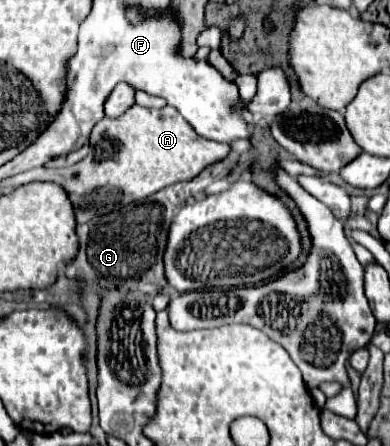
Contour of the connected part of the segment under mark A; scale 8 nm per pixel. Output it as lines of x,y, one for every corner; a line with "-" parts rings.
136,92
136,104
140,104
140,106
132,106
120,118
104,116
94,126
94,130
90,134
90,144
92,144
90,154
82,162
78,162
70,168
46,168
48,172
42,176
42,180
60,182
64,186
64,190
68,192
68,196
76,208
78,224
88,222
92,218
100,218
114,210
120,210
122,206
126,206
130,202
144,200
150,194
156,194
158,190
170,186
170,184
188,182
188,180
196,178
206,166
226,158
230,152
230,144
200,138
192,130
192,126
188,126
188,122
184,122
184,118
180,118
178,110
164,108
166,102
162,98
156,98
156,96
150,96
144,92

